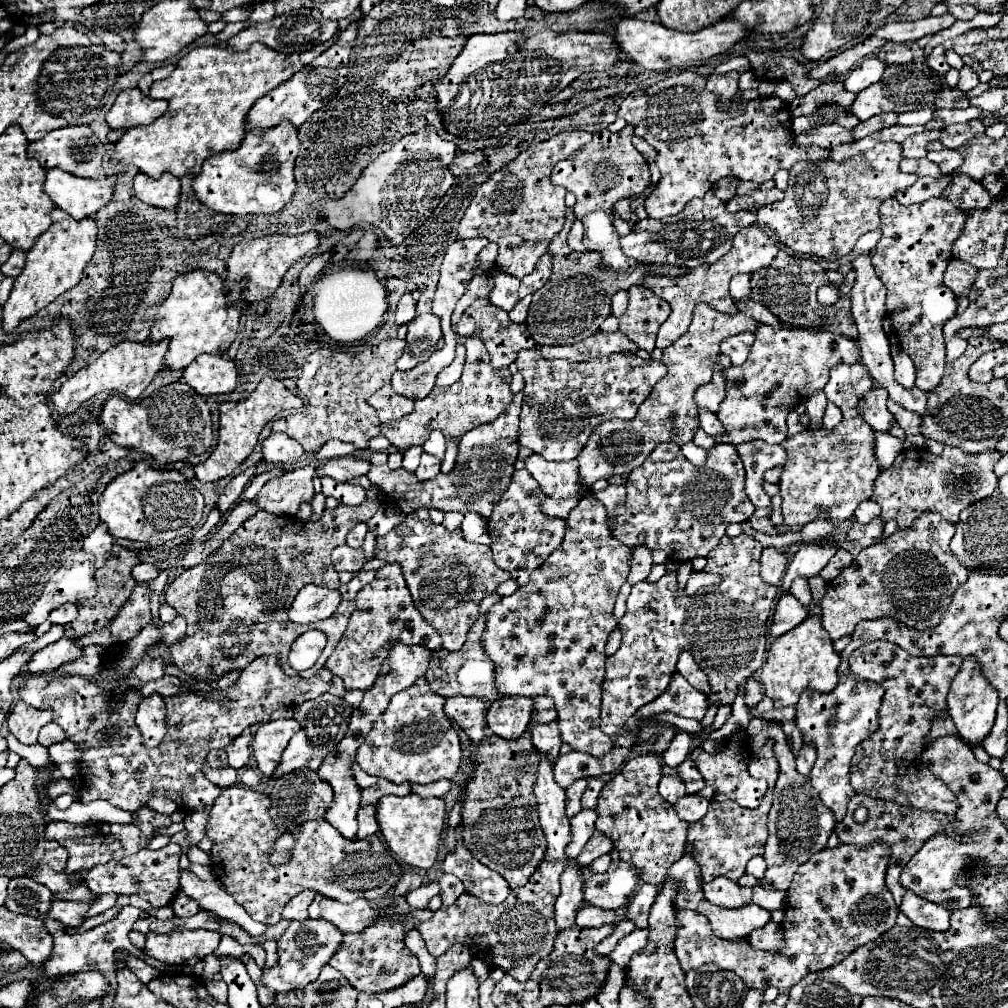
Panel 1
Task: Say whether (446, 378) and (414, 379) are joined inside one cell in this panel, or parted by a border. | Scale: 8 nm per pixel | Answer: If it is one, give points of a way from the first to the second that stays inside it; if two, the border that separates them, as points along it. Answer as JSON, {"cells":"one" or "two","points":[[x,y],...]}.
{"cells":"two","points":[[435,386],[438,373],[441,373],[452,363],[457,344],[461,340]]}

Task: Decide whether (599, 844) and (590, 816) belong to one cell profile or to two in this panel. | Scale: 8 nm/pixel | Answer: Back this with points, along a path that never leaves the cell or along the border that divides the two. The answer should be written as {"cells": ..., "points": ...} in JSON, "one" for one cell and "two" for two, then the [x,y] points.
{"cells":"two","points":[[576,860],[592,838],[595,830]]}

